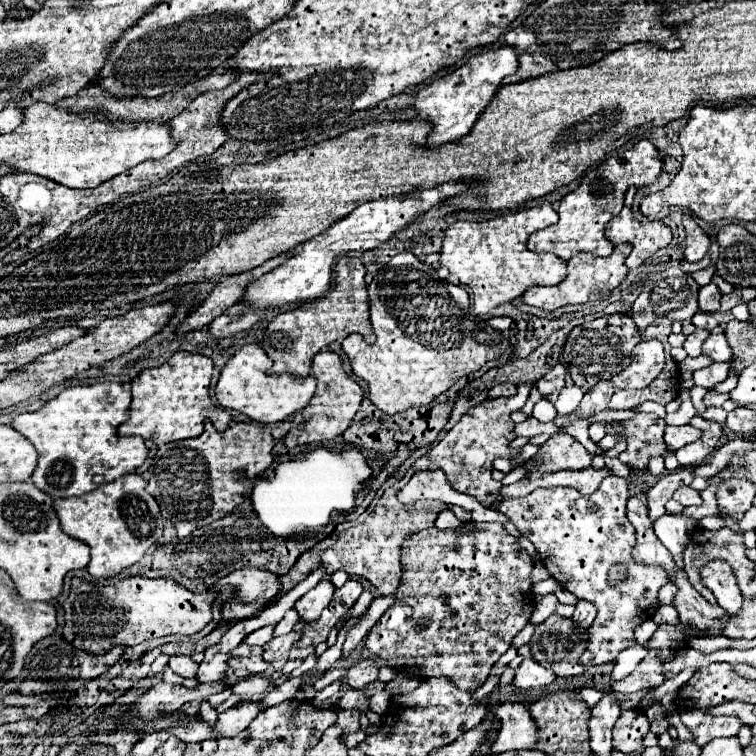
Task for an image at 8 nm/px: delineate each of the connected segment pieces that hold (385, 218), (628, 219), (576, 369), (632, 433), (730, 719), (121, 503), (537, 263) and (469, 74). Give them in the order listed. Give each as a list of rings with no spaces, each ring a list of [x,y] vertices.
[[[447,182],[429,190],[415,190],[409,194],[399,194],[391,198],[379,198],[373,202],[361,204],[357,210],[353,210],[349,216],[343,220],[335,222],[331,228],[327,228],[323,234],[311,238],[309,242],[303,242],[297,246],[297,254],[287,258],[281,266],[275,270],[267,272],[259,282],[253,282],[247,292],[245,292],[245,302],[251,304],[253,308],[281,308],[289,304],[301,304],[309,300],[321,298],[329,288],[331,288],[331,278],[333,278],[333,260],[343,254],[343,252],[353,252],[353,250],[373,250],[379,248],[383,242],[387,242],[393,234],[409,228],[419,216],[439,208],[445,200],[459,196],[463,192],[471,190],[469,182]]]
[[[629,188],[625,194],[625,206],[621,214],[617,214],[605,228],[605,236],[613,242],[629,242],[633,246],[633,252],[625,260],[627,268],[641,266],[649,256],[653,256],[657,250],[665,248],[671,242],[671,230],[669,226],[661,222],[637,222],[631,212],[635,188]]]
[[[611,314],[611,316],[603,316],[591,322],[583,322],[579,326],[575,326],[571,330],[571,334],[567,336],[567,342],[563,346],[563,354],[561,354],[561,364],[567,366],[569,376],[573,380],[575,386],[583,388],[583,390],[591,390],[599,380],[611,378],[613,374],[617,374],[619,370],[623,370],[623,366],[627,366],[629,362],[629,354],[635,348],[637,342],[641,340],[649,340],[649,338],[659,338],[665,346],[665,354],[669,356],[669,342],[667,336],[671,334],[669,328],[669,318],[659,318],[655,320],[643,334],[639,334],[633,318],[629,314]]]
[[[639,412],[633,418],[625,420],[625,436],[627,436],[627,448],[633,452],[623,452],[619,454],[619,460],[625,462],[627,466],[635,466],[637,470],[645,470],[647,462],[651,456],[667,456],[671,454],[665,448],[663,440],[663,430],[665,430],[665,420],[661,420],[655,414],[645,414]]]
[[[703,710],[681,712],[681,722],[693,732],[695,742],[701,746],[719,736],[737,736],[743,726],[735,716],[713,716]]]
[[[125,474],[119,480],[103,484],[83,496],[55,500],[53,508],[59,516],[63,532],[91,548],[91,562],[87,570],[93,578],[117,576],[121,570],[141,560],[147,548],[153,546],[163,534],[165,520],[161,516],[159,504],[145,488],[145,478],[139,474]]]
[[[551,204],[523,208],[511,214],[495,216],[483,222],[455,222],[447,228],[439,264],[445,266],[461,284],[473,290],[475,314],[487,314],[491,308],[519,298],[533,286],[555,286],[565,278],[565,262],[555,254],[535,254],[527,248],[527,238],[545,226],[557,222]]]
[[[503,46],[497,50],[491,48],[491,50],[485,50],[485,52],[469,58],[467,64],[463,64],[455,72],[439,78],[433,84],[419,90],[419,94],[415,98],[415,108],[425,120],[429,120],[433,124],[433,132],[429,134],[427,146],[437,148],[441,144],[455,142],[455,140],[467,136],[471,132],[471,126],[475,126],[479,114],[483,114],[487,104],[499,92],[503,78],[515,74],[517,68],[519,68],[519,62],[517,62],[515,48],[511,48],[511,46]]]

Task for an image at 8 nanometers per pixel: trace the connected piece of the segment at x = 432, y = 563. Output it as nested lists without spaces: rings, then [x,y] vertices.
[[[479,524],[479,528],[475,528],[471,534],[459,534],[457,530],[439,530],[439,528],[425,528],[415,532],[411,538],[407,538],[407,542],[403,542],[403,550],[401,550],[401,564],[403,564],[403,574],[401,574],[401,584],[399,590],[395,594],[395,604],[391,608],[387,608],[387,612],[377,620],[377,624],[369,630],[367,634],[367,648],[391,662],[391,668],[421,668],[425,674],[433,674],[433,676],[445,676],[451,682],[455,682],[455,686],[459,686],[459,690],[477,690],[479,686],[483,686],[483,682],[489,676],[491,666],[499,660],[501,654],[505,654],[511,646],[511,640],[515,638],[515,634],[529,622],[531,612],[535,610],[535,598],[533,598],[533,584],[531,584],[531,570],[533,570],[533,560],[531,556],[519,546],[517,538],[511,536],[503,524]]]

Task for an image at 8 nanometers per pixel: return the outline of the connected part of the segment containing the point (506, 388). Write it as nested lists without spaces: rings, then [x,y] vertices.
[[[509,382],[505,384],[497,384],[493,390],[489,390],[489,400],[495,400],[495,398],[501,398],[501,396],[513,396],[515,394],[515,386],[511,386]]]

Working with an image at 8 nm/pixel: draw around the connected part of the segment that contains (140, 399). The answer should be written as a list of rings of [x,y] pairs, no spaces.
[[[175,352],[171,360],[159,368],[143,370],[131,380],[131,414],[129,420],[119,426],[121,436],[151,438],[157,444],[197,438],[203,432],[203,422],[209,420],[217,430],[227,430],[231,416],[217,408],[209,396],[209,382],[213,374],[213,362],[201,354]]]

